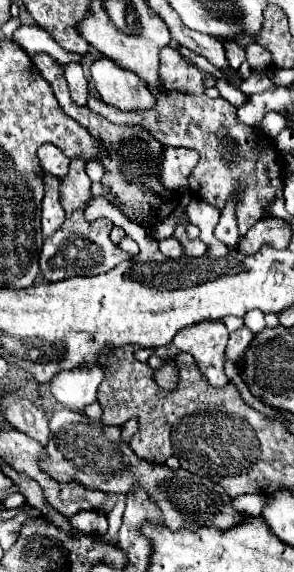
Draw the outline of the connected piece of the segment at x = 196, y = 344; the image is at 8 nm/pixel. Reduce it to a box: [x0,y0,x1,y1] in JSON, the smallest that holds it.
[172,324,228,388]

